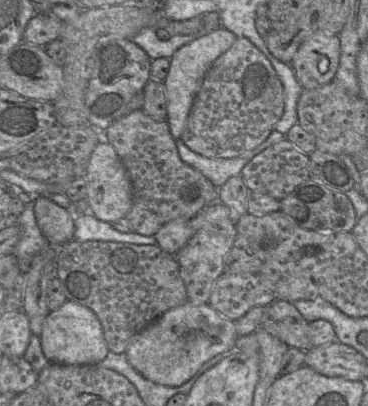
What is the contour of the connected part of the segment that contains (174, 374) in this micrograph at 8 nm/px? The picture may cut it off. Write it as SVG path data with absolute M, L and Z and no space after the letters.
M187 301L168 310L135 335L126 356L146 379L164 386L179 387L213 357L229 354L238 337L234 322L222 317L209 303L194 305Z

